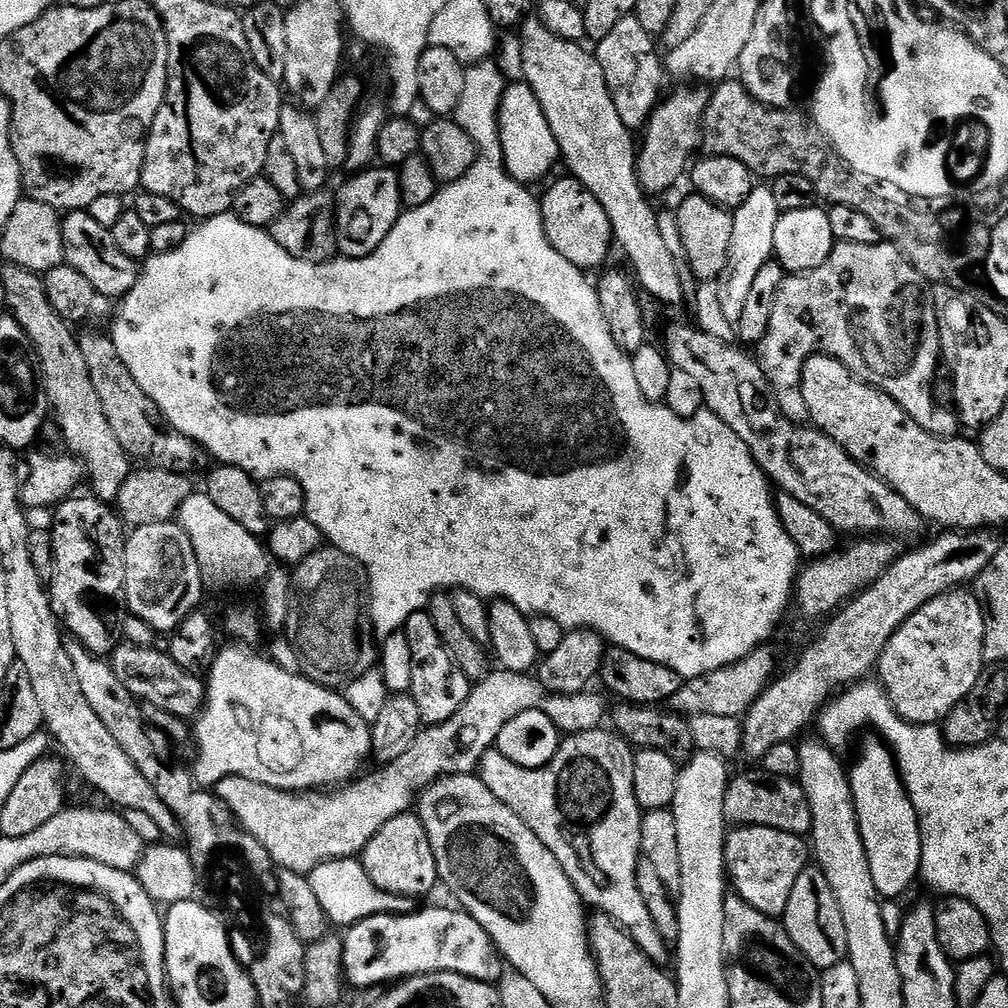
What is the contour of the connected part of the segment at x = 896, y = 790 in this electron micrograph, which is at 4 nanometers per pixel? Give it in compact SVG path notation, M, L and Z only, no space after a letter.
M871 739L861 746L848 772L848 781L874 890L877 897L895 901L912 883L917 883L920 874L920 820L908 801L891 751L879 739Z

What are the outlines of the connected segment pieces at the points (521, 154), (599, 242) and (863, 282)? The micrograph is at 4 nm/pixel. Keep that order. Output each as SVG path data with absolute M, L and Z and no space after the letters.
M523 82L509 83L500 100L500 146L504 151L504 170L517 183L533 186L560 160L560 148L556 145L550 122L534 98L534 90Z
M574 178L568 180L556 180L548 189L545 190L544 196L540 200L540 218L544 223L544 234L550 246L562 254L562 258L569 260L572 265L581 270L596 268L608 256L608 251L613 251L614 241L612 239L612 227L610 218L606 218L606 210L598 206L598 198L590 194Z
M887 242L870 246L836 244L830 258L826 258L822 266L809 272L785 275L774 298L774 310L770 310L770 326L758 345L758 365L767 387L772 387L770 396L780 415L791 422L805 419L804 399L800 393L800 371L812 356L833 356L845 364L853 376L894 398L894 402L898 402L912 423L922 430L932 436L955 437L959 433L956 431L962 428L957 413L939 408L932 397L936 364L938 368L942 360L940 332L936 328L923 286L922 277L909 266L904 255Z

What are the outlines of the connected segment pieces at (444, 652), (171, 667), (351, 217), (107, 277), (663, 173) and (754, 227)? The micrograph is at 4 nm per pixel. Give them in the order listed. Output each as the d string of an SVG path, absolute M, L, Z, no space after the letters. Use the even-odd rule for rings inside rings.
M427 611L410 614L406 633L412 659L408 692L414 703L420 700L420 705L417 708L424 708L423 716L428 716L428 722L436 720L440 724L440 716L450 718L448 712L454 715L452 708L459 710L462 702L466 702L470 691L470 682L462 673L456 671L456 666L452 663L451 656L448 655L448 649L445 648L444 641L440 639L438 630Z
M125 644L125 645L126 646L117 645L112 650L108 661L111 668L114 670L115 677L118 678L118 682L121 682L122 686L126 687L126 690L129 694L135 697L137 701L143 702L144 704L150 704L154 706L155 709L162 710L164 713L169 713L172 716L175 716L176 719L192 720L195 719L196 716L198 716L201 713L201 710L203 709L204 705L204 684L199 677L196 677L193 673L184 672L176 662L174 662L171 658L169 658L168 654L165 651L160 650L160 652L158 652L150 648L140 648L144 646L139 646L136 644Z
M372 166L361 171L353 180L348 180L340 188L340 197L334 200L334 231L336 233L336 246L341 257L349 260L366 258L390 234L390 230L402 215L402 201L400 199L400 180L397 173L388 166Z
M86 210L67 213L63 217L60 230L66 263L100 293L101 297L122 298L135 287L138 275L137 261L126 258L122 250L113 248L110 243L109 229L98 226L98 222L94 222L94 218L90 218Z
M680 86L669 100L661 99L648 117L642 132L644 141L639 141L636 154L636 177L645 193L664 192L679 182L683 172L685 175L693 159L692 151L702 137L704 112L708 108L709 93L700 88L703 87Z
M753 187L752 193L742 202L742 206L735 209L732 221L732 241L728 251L728 267L720 287L720 302L722 312L729 323L734 326L738 318L742 318L742 302L746 302L746 294L758 275L758 270L773 259L774 226L780 217L778 206L774 206L774 194L771 187Z

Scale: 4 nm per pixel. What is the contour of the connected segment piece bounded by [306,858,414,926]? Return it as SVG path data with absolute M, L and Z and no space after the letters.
M359 859L331 860L320 864L312 872L307 873L307 882L314 897L333 925L344 924L351 926L362 919L378 916L384 913L411 913L414 900L411 896L390 896L386 892L379 892L370 882L363 863Z

